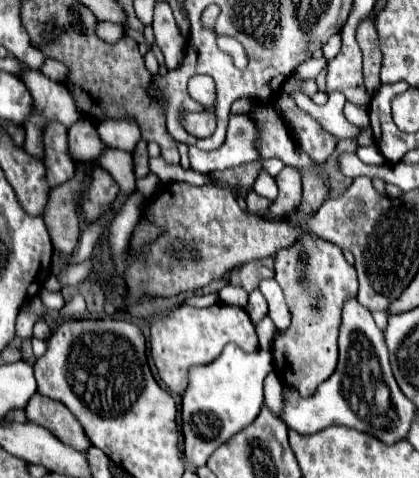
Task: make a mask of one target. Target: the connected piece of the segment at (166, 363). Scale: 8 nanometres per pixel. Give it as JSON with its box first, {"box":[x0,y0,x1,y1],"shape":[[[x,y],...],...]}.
{"box":[150,294,258,395],"shape":[[[216,294],[218,303],[206,309],[198,309],[204,307],[194,307],[186,301],[190,301],[190,298],[184,302],[187,305],[180,305],[178,309],[170,311],[166,317],[152,323],[152,329],[150,329],[150,349],[152,349],[152,357],[158,367],[160,379],[170,391],[178,395],[182,395],[186,389],[188,367],[214,361],[222,353],[226,343],[238,343],[240,349],[246,353],[258,351],[258,337],[254,331],[254,323],[250,321],[248,313],[242,307],[222,305],[219,303],[218,294]]]}

